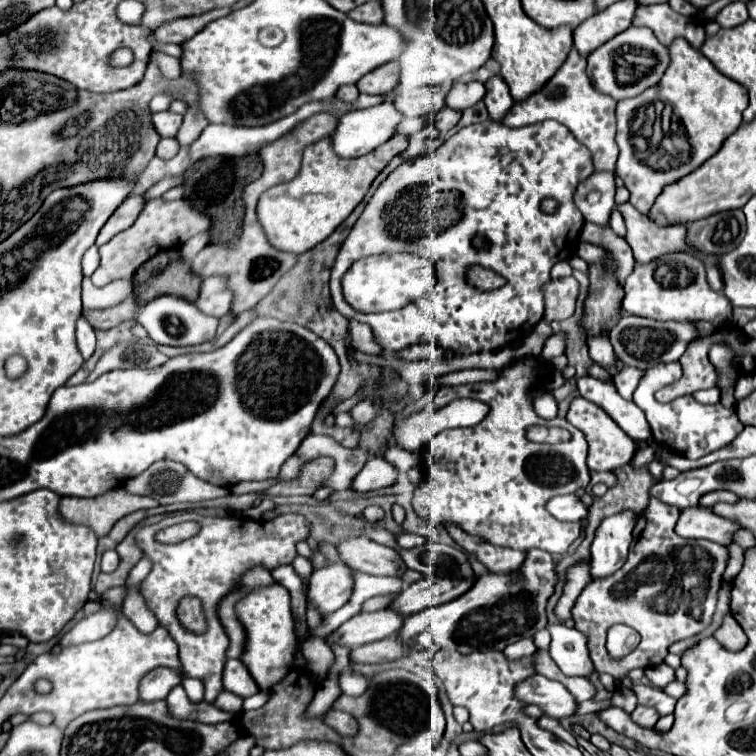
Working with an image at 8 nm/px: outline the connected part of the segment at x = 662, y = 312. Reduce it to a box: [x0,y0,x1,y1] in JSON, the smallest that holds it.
[625,252,731,326]

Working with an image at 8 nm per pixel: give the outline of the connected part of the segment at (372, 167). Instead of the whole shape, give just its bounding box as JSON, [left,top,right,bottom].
[257,134,409,254]

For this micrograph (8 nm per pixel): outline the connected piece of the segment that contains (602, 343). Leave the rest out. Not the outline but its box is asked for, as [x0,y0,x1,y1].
[589,338,617,368]

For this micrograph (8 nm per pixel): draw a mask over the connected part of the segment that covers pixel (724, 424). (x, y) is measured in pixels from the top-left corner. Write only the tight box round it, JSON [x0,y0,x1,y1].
[633,362,743,460]

